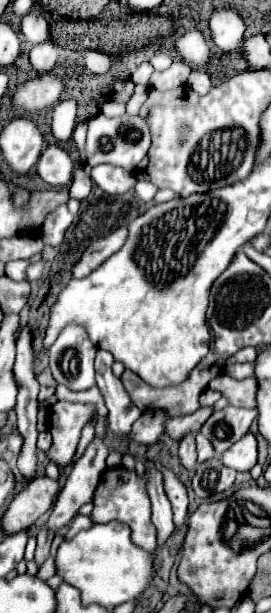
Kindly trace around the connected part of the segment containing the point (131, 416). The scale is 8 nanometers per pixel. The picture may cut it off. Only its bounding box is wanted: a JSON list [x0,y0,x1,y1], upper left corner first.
[95,351,141,439]

